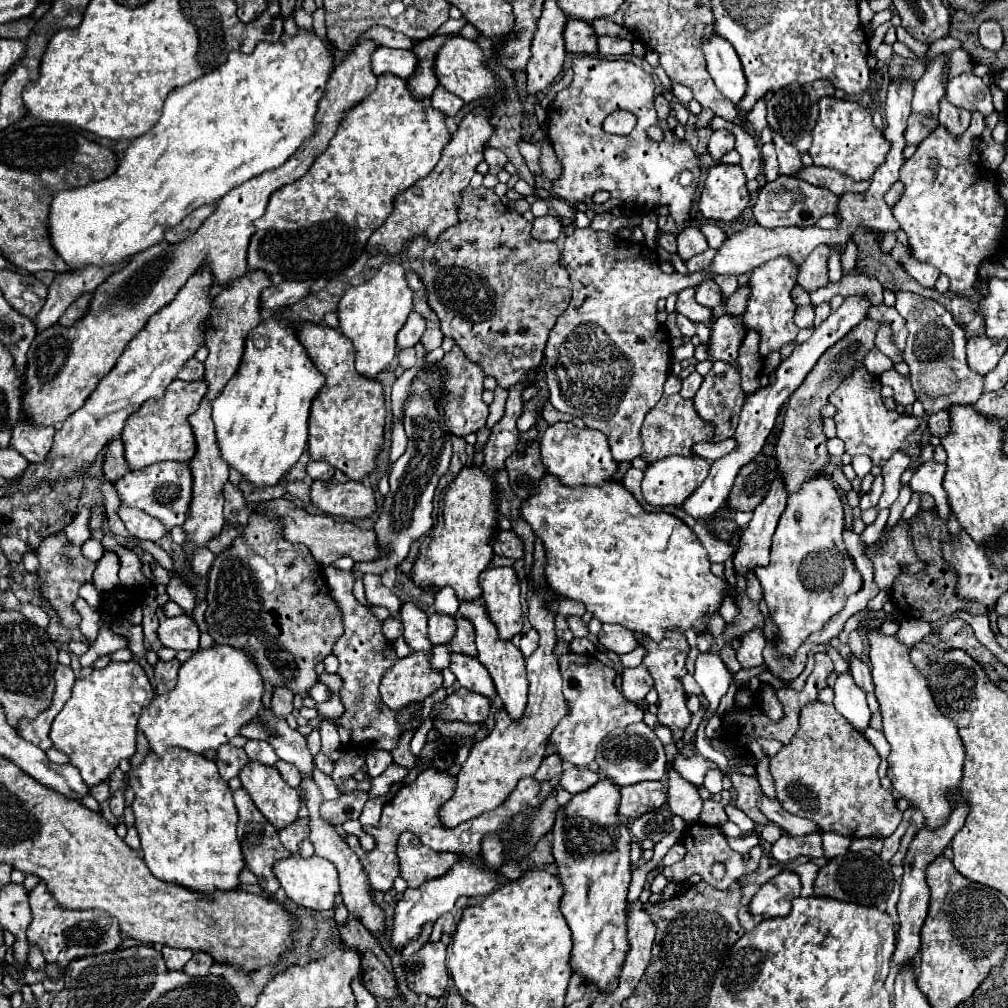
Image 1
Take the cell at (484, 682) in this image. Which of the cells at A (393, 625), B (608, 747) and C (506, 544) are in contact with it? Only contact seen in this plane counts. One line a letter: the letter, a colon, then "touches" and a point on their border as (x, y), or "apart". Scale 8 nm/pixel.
A: apart
B: apart
C: apart

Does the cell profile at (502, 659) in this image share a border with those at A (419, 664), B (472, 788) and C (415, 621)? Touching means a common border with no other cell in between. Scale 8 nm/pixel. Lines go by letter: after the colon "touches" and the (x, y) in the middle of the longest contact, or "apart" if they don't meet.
A: apart
B: touches (526, 698)
C: apart

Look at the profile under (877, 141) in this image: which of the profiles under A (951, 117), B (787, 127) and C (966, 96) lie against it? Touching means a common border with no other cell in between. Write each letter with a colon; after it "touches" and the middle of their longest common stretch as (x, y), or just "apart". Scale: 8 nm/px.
A: apart
B: touches (815, 125)
C: apart

